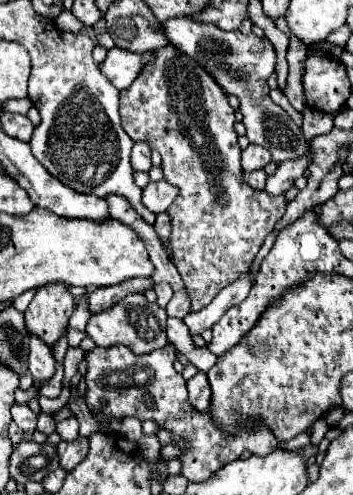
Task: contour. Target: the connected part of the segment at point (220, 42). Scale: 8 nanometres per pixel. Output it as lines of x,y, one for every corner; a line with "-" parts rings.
172,18
160,24
160,30
168,40
184,50
190,58
200,62
206,72
214,76
214,80
224,88
226,94
234,94
240,100
240,112
244,116
246,138
252,144
264,146
272,154
272,162
282,164
294,156
304,156
308,152
308,142
304,140
304,132
294,120
270,100
268,92
268,76
274,72
276,66
276,52
268,38
258,38
254,34
242,34
240,30
224,32
214,24
204,24
192,18

